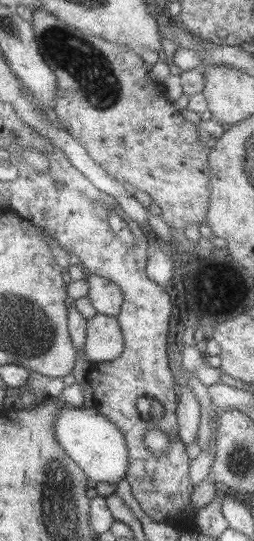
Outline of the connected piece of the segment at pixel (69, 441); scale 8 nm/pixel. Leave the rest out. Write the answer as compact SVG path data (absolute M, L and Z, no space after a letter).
M61 404L54 419L54 438L81 471L95 483L117 483L125 477L128 451L122 433L97 411L96 406L71 408Z

